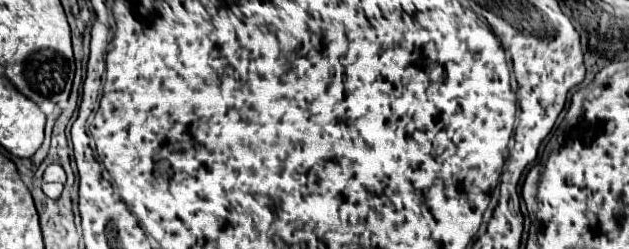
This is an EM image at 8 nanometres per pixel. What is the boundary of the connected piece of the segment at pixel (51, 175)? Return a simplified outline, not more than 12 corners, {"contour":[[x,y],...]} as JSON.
{"contour":[[57,163],[49,165],[43,181],[65,183],[65,171]]}

